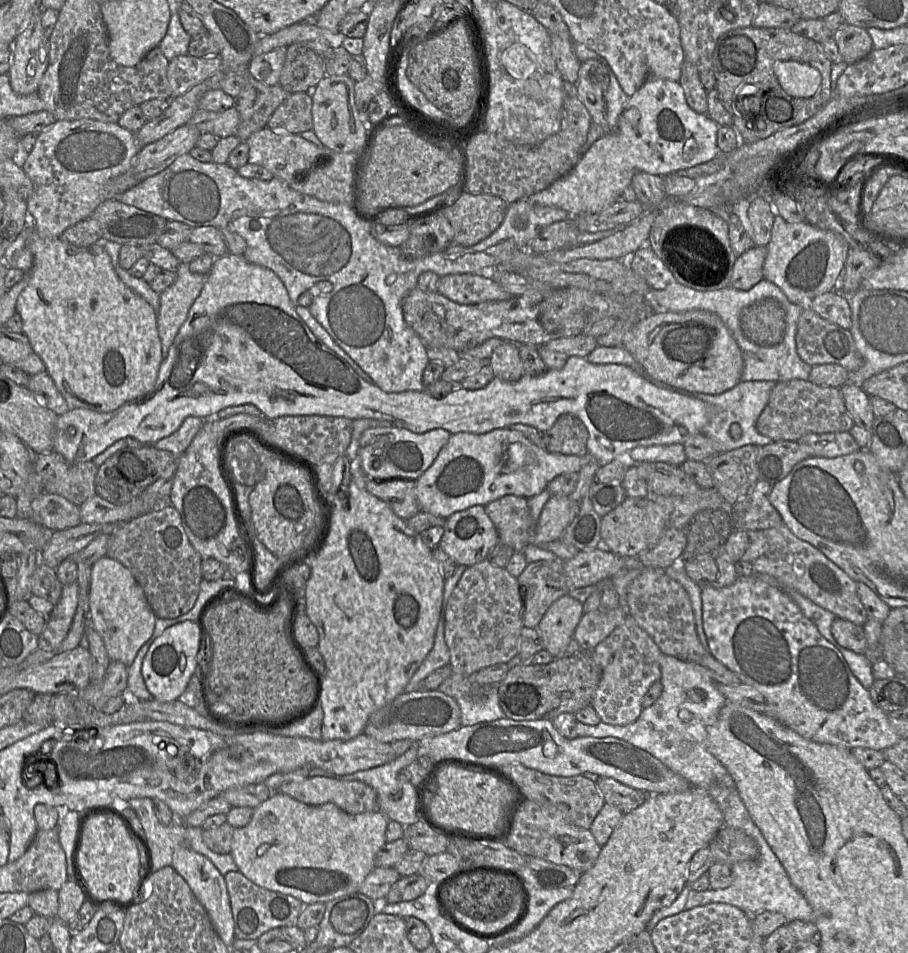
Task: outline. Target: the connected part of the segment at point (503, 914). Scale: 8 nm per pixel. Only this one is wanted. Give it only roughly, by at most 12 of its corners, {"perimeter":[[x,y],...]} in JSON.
{"perimeter":[[477,871],[442,886],[458,920],[484,933],[526,911],[518,881]]}

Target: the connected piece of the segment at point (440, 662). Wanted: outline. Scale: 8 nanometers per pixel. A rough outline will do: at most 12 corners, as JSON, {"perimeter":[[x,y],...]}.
{"perimeter":[[443,606],[434,644],[411,677],[406,692],[422,689],[423,680],[449,664]]}

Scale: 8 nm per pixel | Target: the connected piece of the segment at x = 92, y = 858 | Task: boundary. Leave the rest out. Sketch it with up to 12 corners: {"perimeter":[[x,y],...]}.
{"perimeter":[[110,813],[84,825],[81,874],[96,903],[130,905],[142,850]]}

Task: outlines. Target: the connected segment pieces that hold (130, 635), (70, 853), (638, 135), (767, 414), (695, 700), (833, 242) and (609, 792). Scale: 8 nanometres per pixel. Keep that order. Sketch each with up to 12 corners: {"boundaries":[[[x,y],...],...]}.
{"boundaries":[[[91,567],[90,623],[129,667],[157,619],[130,570]],[[63,810],[55,826],[66,855],[68,880],[85,815]],[[649,77],[617,128],[528,196],[569,216],[715,158],[718,124]],[[776,382],[756,423],[773,441],[850,432],[839,388]],[[663,653],[662,693],[634,722],[577,721],[692,786],[734,788],[709,752],[726,698],[704,667]],[[777,215],[763,278],[806,307],[837,291],[844,238]],[[611,777],[596,785],[605,803],[623,814],[648,796]]]}

